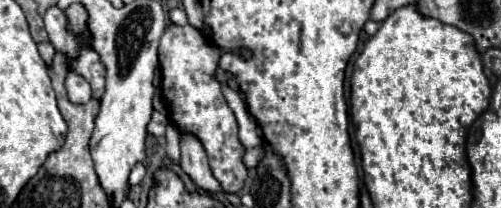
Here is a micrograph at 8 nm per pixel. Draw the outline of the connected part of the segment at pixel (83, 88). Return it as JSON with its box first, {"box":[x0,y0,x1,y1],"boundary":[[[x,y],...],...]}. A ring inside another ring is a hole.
{"box":[65,67,91,103],"boundary":[[[69,67],[67,77],[65,77],[65,89],[67,89],[71,103],[87,103],[91,99],[89,83],[79,73],[75,73],[71,67]]]}

